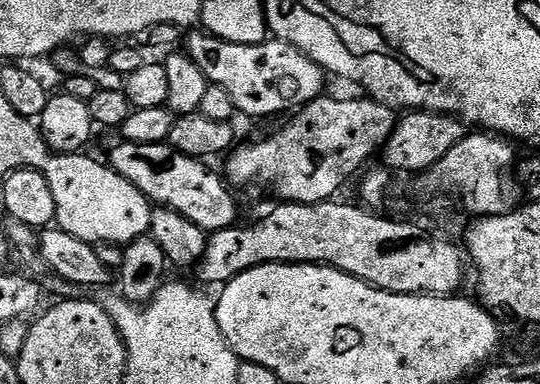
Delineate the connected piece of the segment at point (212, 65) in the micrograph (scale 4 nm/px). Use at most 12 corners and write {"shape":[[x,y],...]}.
{"shape":[[193,32],[189,58],[238,114],[273,117],[326,92],[306,53]]}

